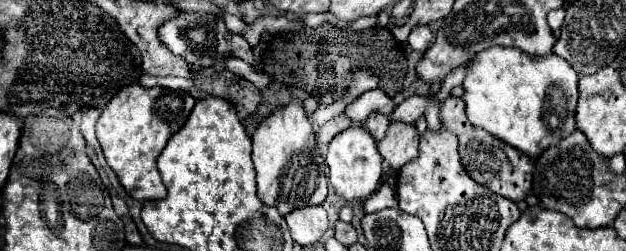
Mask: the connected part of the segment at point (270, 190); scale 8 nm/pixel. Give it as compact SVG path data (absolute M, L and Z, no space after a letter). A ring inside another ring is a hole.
M291 101L287 107L273 111L263 123L257 127L253 135L253 165L257 171L257 195L269 205L277 207L281 215L291 213L293 209L303 209L307 205L321 205L327 197L327 165L325 155L317 149L317 141L313 141L313 125L305 115L301 101Z

